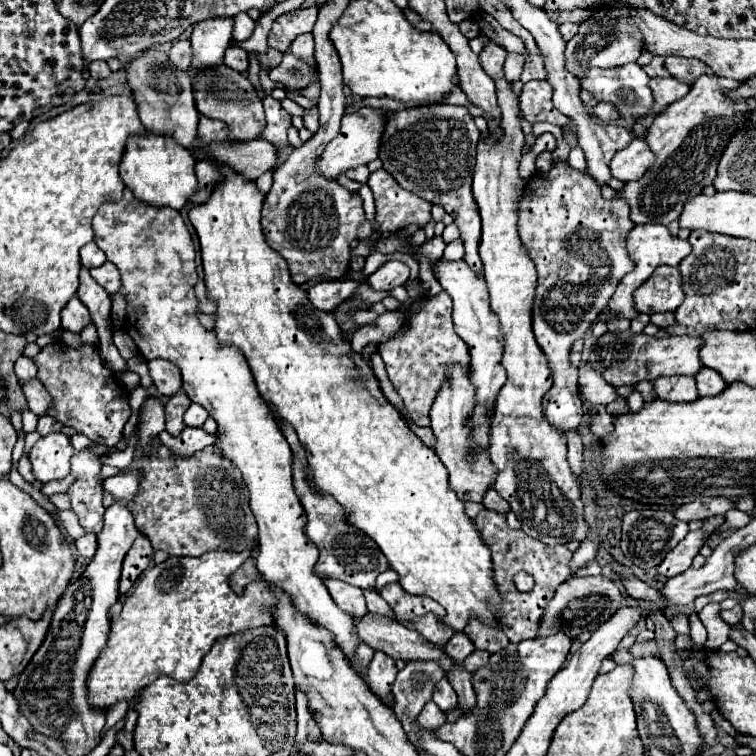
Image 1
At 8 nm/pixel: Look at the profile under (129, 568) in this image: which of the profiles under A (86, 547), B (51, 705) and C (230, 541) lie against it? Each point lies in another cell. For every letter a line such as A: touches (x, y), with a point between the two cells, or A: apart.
A: apart
B: touches (122, 565)
C: touches (149, 539)

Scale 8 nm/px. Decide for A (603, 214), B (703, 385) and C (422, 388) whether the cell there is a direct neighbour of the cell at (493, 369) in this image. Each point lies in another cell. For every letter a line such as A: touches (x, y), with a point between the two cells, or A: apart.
A: apart
B: apart
C: touches (454, 329)

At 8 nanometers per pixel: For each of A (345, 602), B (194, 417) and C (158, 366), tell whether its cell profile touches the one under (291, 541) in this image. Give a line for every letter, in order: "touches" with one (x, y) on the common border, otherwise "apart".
A: touches (334, 600)
B: touches (201, 407)
C: touches (170, 362)

